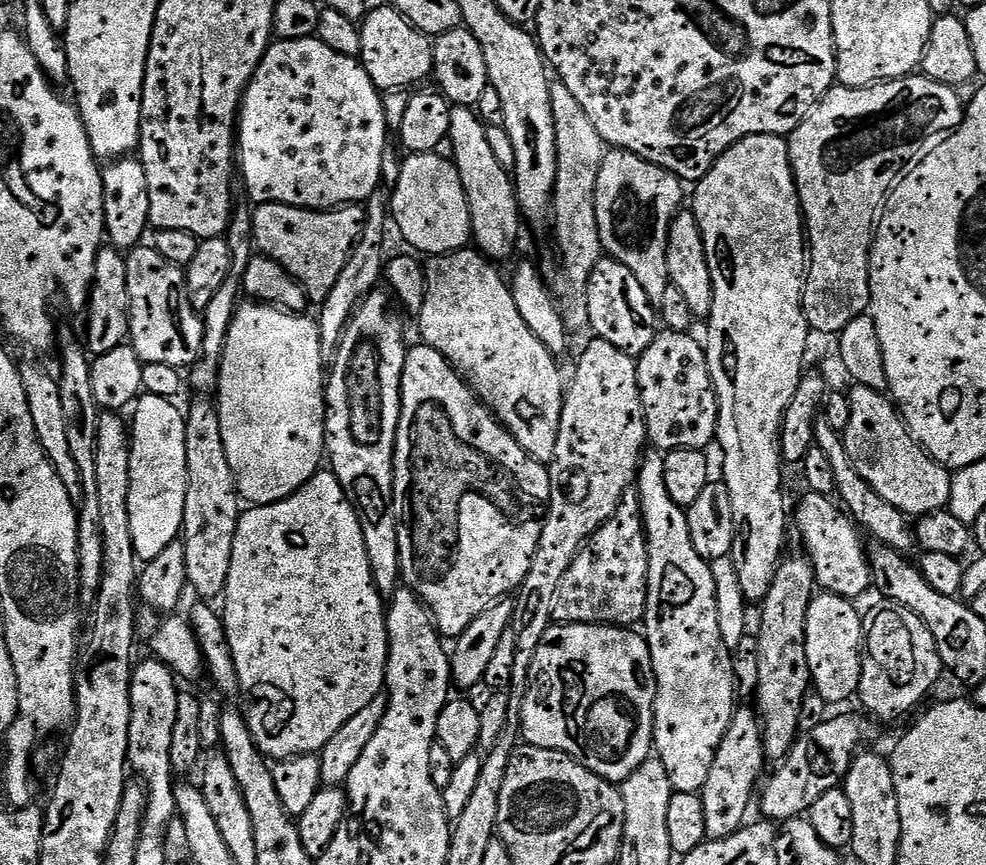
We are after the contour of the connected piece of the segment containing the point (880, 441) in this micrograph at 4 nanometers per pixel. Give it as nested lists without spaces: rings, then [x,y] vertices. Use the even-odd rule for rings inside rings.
[[[856,384],[853,392],[847,393],[850,402],[850,426],[844,431],[844,445],[846,454],[850,458],[852,468],[878,490],[878,494],[890,506],[898,506],[905,516],[919,518],[921,516],[932,516],[936,512],[943,512],[950,502],[950,486],[952,485],[953,473],[943,468],[938,461],[931,456],[917,440],[912,437],[910,430],[905,426],[900,417],[900,409],[885,393],[875,392],[866,386]]]

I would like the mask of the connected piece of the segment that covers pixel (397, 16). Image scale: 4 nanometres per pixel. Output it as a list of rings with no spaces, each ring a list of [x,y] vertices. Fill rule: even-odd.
[[[390,4],[373,7],[360,26],[362,50],[359,60],[377,89],[403,91],[410,85],[431,77],[433,68],[433,41],[418,29],[400,11]]]

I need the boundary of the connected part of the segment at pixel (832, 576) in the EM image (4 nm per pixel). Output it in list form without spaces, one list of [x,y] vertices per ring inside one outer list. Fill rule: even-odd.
[[[805,491],[803,495],[796,508],[796,516],[794,512],[794,528],[804,539],[803,551],[811,559],[817,585],[823,591],[833,592],[846,600],[859,601],[859,596],[872,588],[866,544],[860,541],[861,529],[832,496],[810,491]]]

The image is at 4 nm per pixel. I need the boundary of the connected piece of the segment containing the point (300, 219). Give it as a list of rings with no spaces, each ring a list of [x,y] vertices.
[[[258,204],[252,213],[252,238],[263,255],[281,264],[307,290],[309,301],[322,302],[334,290],[338,274],[364,233],[365,219],[365,209],[360,206],[314,212],[285,204]]]

